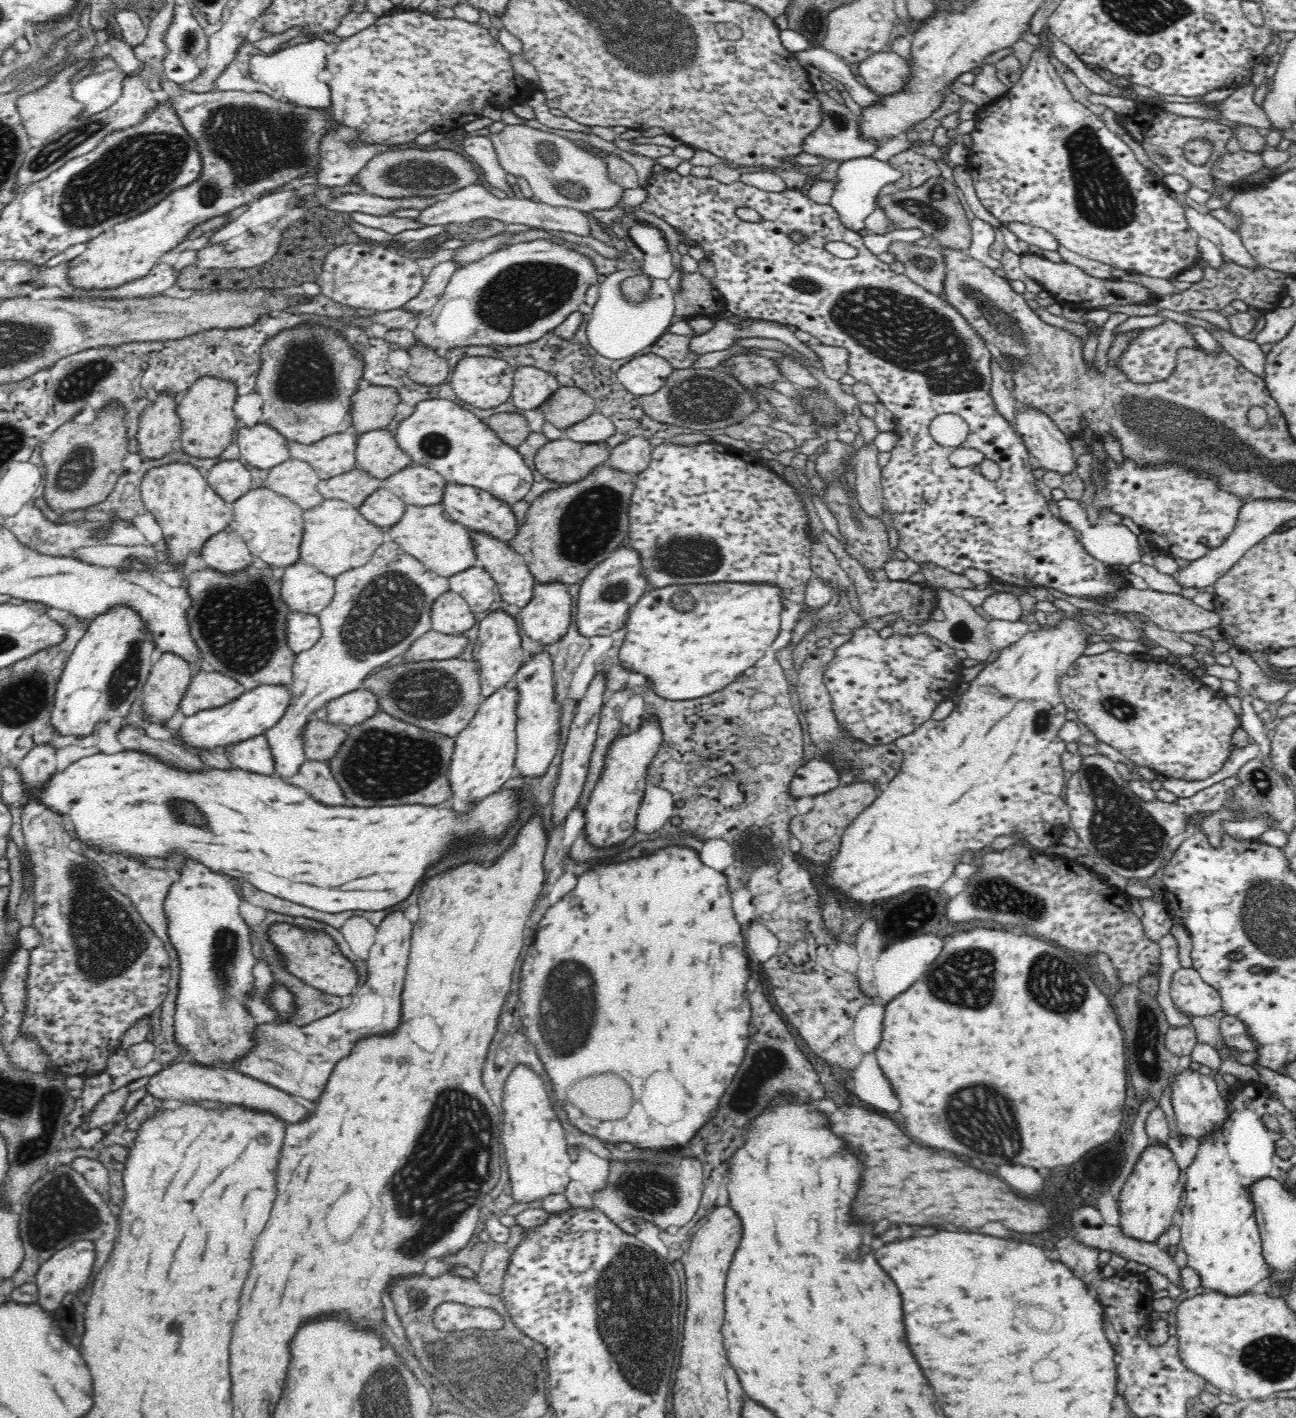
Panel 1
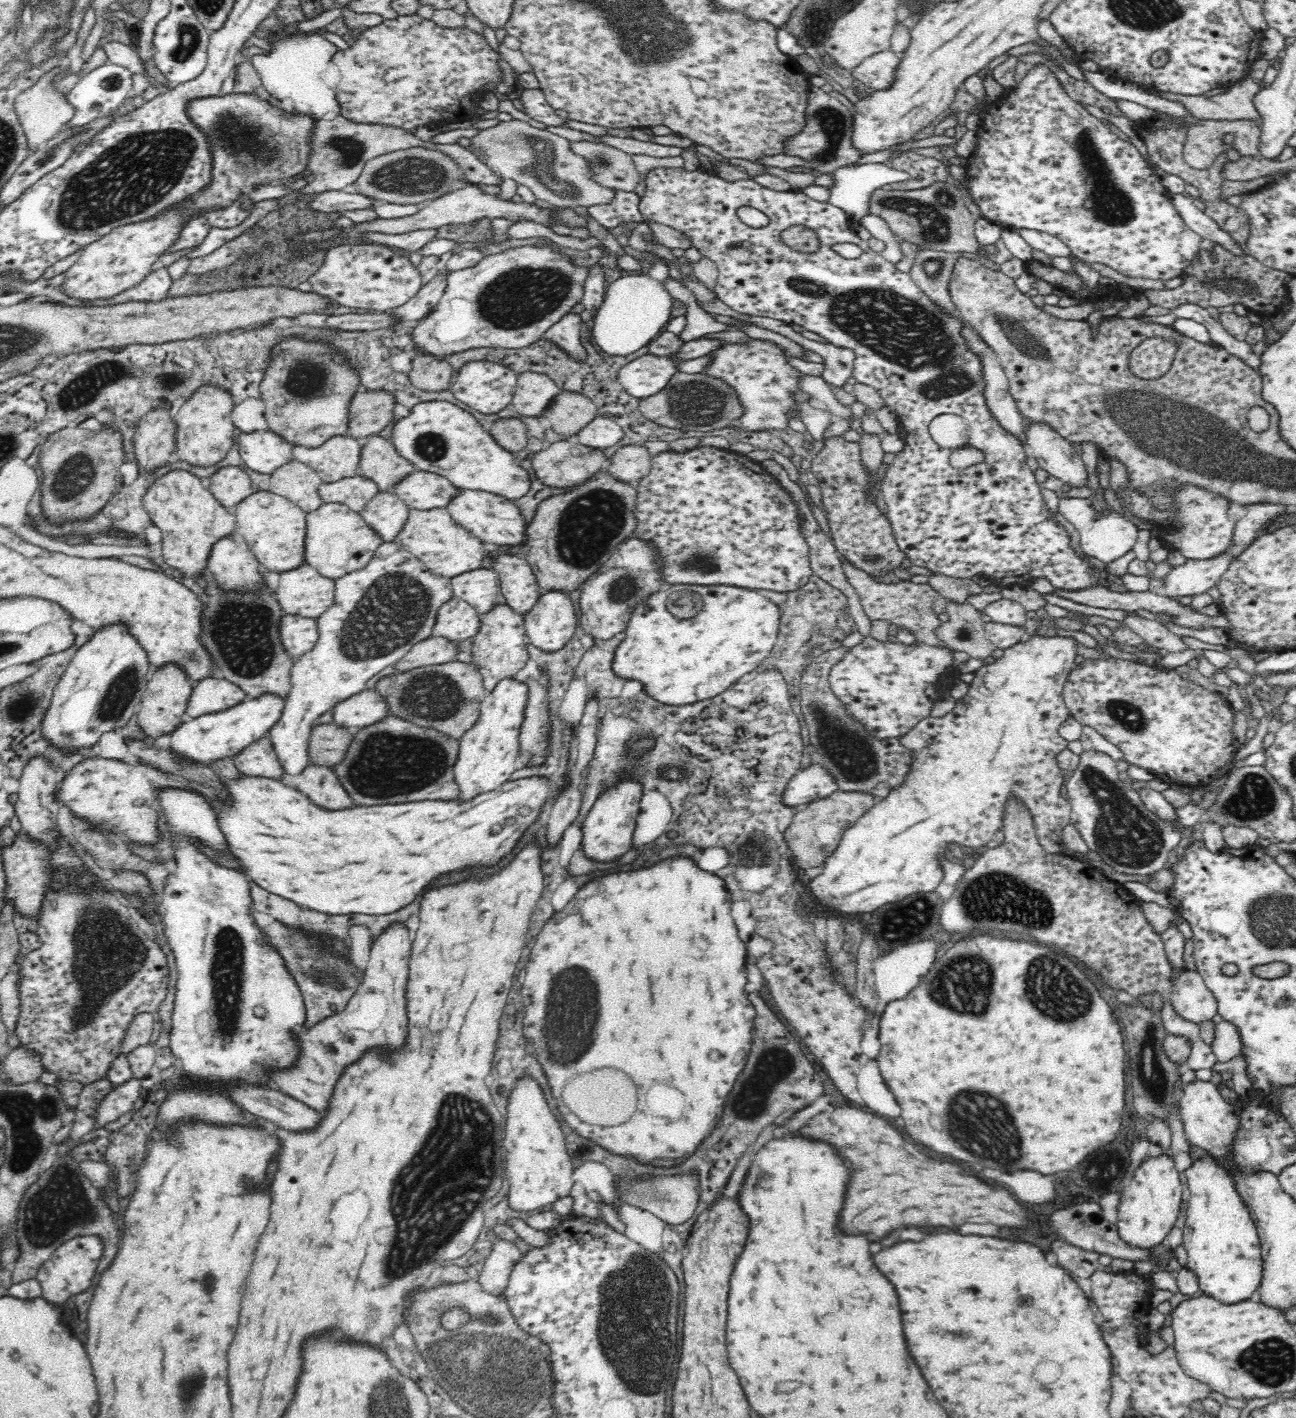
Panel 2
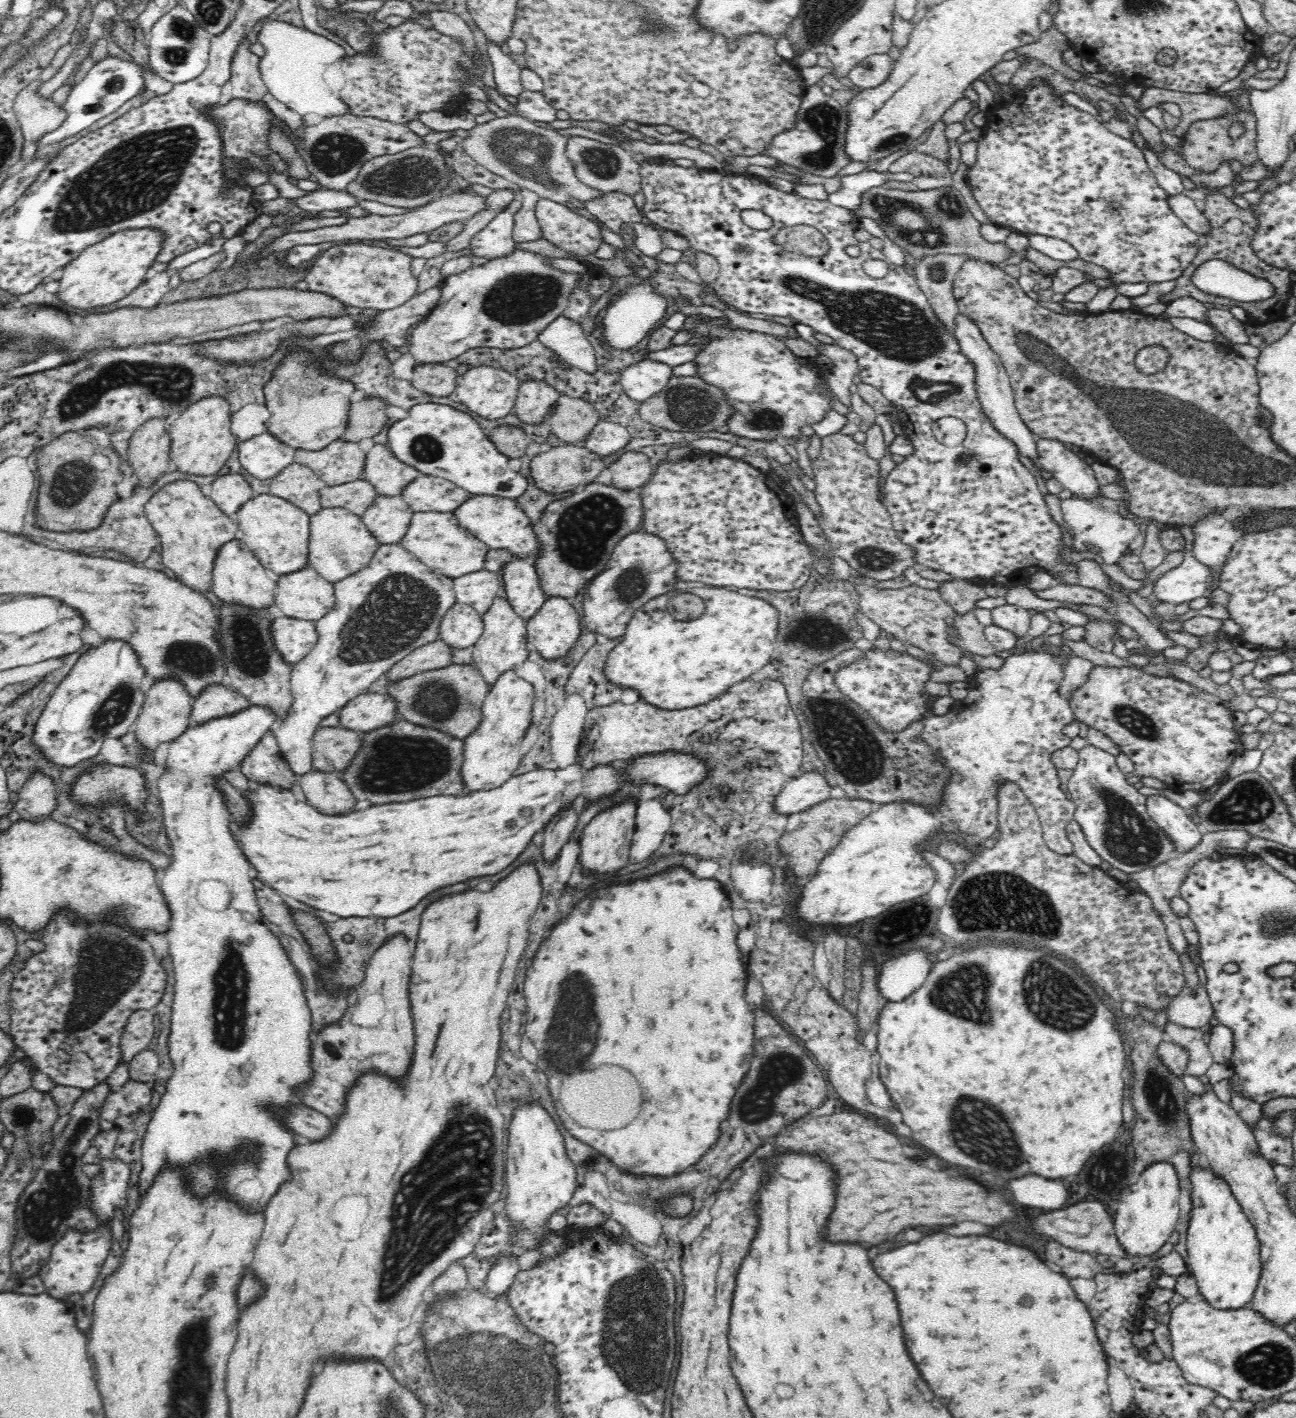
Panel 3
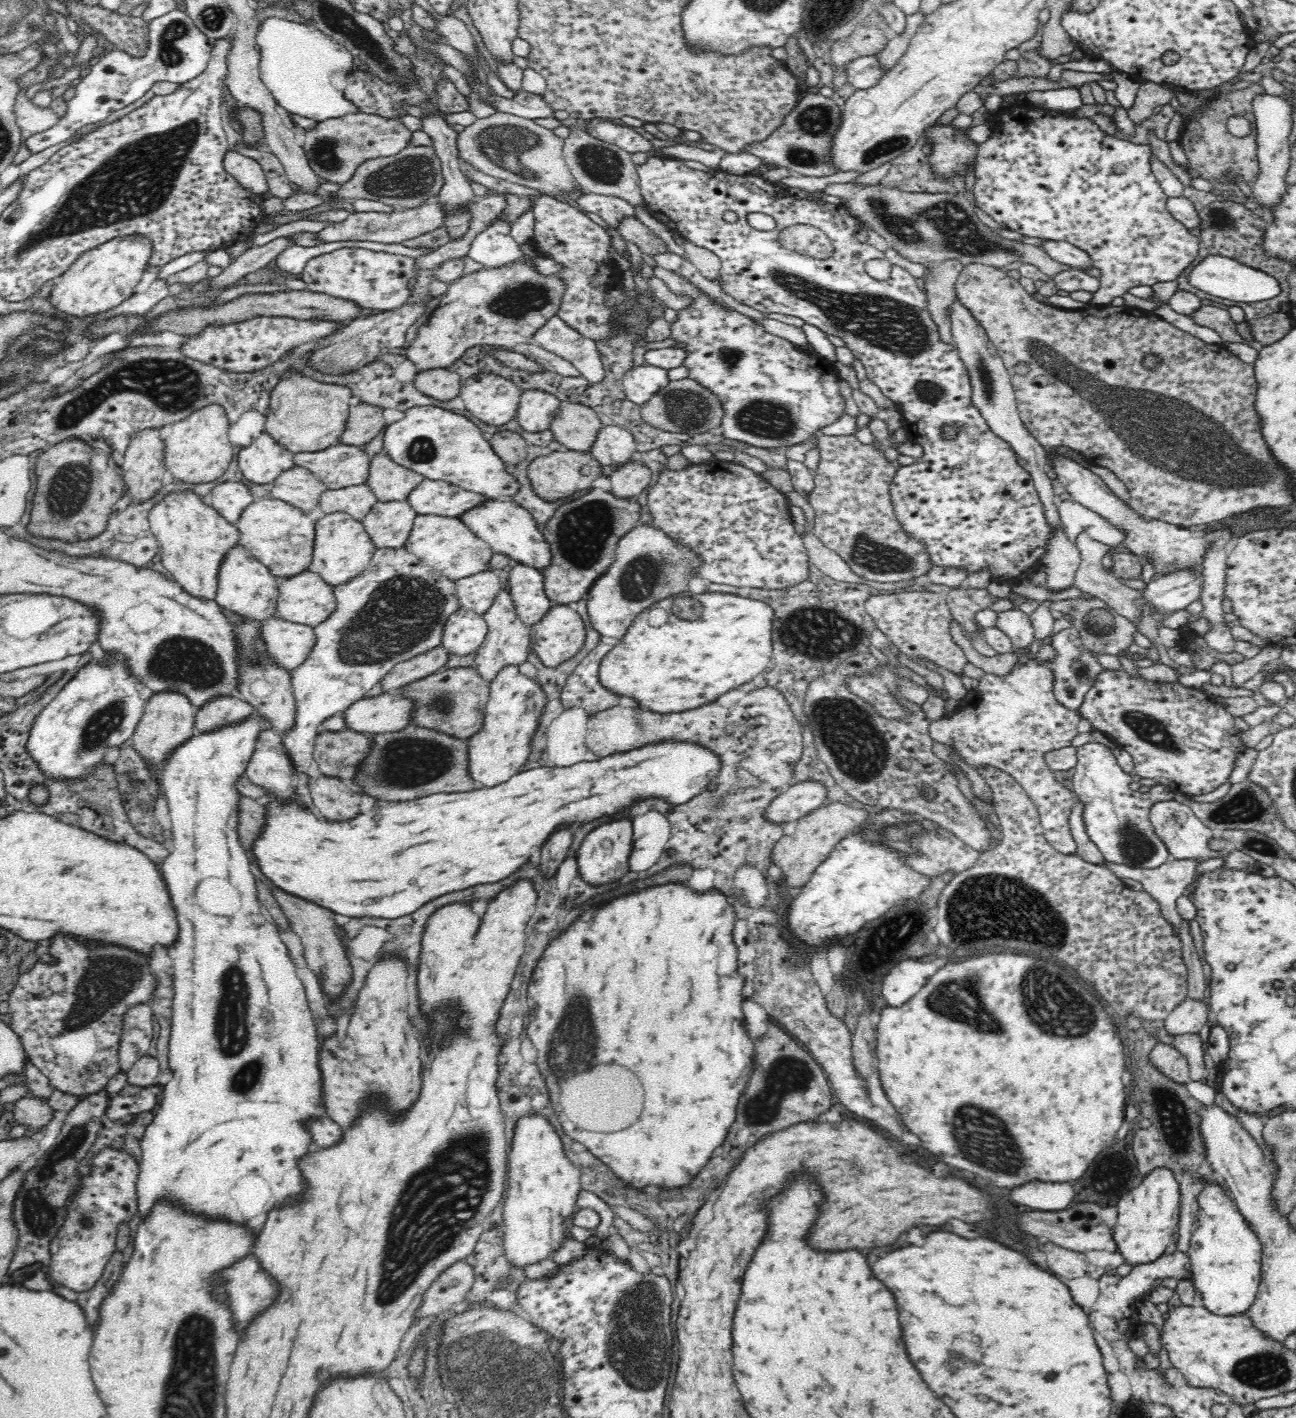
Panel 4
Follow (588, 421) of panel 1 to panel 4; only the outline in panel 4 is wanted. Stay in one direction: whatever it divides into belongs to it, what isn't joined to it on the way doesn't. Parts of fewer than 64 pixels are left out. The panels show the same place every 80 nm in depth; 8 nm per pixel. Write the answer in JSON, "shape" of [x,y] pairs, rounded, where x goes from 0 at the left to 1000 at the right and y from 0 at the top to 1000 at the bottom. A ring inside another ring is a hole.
{"shape":[[[465,300],[463,303],[460,305],[460,310],[455,315],[454,319],[465,328],[478,329],[481,326],[486,326],[486,322],[491,324],[495,316],[491,313],[488,305],[482,302],[474,300]]]}

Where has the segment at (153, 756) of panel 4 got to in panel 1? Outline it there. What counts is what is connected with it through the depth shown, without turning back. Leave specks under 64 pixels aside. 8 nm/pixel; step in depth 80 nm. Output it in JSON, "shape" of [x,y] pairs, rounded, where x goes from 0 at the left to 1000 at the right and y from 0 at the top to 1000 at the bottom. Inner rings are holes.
{"shape":[[[127,460],[117,469],[109,494],[116,510],[125,511],[134,505],[147,482],[148,472],[144,465],[133,460]]]}

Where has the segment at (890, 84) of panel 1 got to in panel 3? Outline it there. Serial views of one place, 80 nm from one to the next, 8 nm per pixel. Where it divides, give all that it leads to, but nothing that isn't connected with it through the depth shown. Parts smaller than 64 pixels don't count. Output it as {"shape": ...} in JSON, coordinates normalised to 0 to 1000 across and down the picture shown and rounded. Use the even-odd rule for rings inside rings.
{"shape":[[[679,37],[670,39],[654,52],[663,62],[674,63],[681,59],[689,49],[691,39]]]}

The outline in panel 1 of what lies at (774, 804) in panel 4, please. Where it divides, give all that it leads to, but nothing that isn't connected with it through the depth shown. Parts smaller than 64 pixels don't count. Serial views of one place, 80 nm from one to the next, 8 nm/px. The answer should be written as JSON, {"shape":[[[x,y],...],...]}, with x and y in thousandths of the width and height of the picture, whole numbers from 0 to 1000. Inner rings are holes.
{"shape":[[[628,534],[616,541],[610,552],[610,559],[613,563],[631,561],[647,554],[648,547],[645,541],[637,534]]]}

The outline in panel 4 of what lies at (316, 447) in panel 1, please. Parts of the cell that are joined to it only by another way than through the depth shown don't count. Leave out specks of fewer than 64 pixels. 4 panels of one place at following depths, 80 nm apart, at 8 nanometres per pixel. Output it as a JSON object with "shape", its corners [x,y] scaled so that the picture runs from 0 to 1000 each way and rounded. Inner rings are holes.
{"shape":[[[264,312],[244,319],[226,319],[226,325],[240,331],[253,344],[282,341],[285,329],[282,318]]]}

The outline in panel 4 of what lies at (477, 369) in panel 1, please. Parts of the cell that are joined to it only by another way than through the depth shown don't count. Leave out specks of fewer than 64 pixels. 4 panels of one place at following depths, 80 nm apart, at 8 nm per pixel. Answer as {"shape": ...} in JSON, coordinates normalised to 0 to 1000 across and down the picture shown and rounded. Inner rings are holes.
{"shape":[[[372,261],[356,269],[354,280],[364,293],[386,300],[397,295],[401,278],[402,274],[395,268]]]}

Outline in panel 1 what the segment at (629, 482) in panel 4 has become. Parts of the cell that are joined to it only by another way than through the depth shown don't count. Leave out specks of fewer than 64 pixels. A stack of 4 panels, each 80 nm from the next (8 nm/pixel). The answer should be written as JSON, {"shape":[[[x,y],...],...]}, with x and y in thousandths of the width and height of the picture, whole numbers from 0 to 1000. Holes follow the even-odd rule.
{"shape":[[[491,306],[488,310],[472,315],[468,327],[475,331],[491,336],[502,326],[503,316],[500,309]]]}

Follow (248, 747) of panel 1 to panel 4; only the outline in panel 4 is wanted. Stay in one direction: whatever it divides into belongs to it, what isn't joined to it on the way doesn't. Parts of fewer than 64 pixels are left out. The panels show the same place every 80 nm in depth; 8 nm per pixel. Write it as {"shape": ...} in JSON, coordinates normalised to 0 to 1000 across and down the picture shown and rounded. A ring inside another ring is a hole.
{"shape":[[[210,515],[204,516],[188,545],[194,553],[211,559],[215,563],[224,563],[233,547],[227,542],[218,524]]]}

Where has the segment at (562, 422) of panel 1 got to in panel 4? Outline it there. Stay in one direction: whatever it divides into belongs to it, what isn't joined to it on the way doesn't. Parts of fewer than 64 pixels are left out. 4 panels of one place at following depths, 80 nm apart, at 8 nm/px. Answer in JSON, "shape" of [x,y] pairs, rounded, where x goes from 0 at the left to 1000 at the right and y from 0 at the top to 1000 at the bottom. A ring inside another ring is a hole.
{"shape":[[[434,282],[423,302],[427,308],[437,316],[454,319],[460,310],[460,305],[465,300],[458,288]]]}

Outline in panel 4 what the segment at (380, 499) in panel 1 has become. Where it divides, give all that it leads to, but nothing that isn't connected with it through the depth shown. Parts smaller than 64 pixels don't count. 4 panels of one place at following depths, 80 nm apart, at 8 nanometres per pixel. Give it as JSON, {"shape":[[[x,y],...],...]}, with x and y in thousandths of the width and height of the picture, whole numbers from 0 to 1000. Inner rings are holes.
{"shape":[[[313,353],[290,353],[279,367],[291,386],[312,386],[322,362]]]}

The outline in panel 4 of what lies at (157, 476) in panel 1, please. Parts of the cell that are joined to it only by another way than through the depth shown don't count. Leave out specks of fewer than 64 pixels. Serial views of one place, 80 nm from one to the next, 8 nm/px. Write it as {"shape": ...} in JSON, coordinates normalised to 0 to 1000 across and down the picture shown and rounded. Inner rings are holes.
{"shape":[[[148,345],[131,346],[114,360],[115,372],[123,382],[125,398],[133,409],[150,420],[165,422],[170,396],[184,384],[184,374]]]}

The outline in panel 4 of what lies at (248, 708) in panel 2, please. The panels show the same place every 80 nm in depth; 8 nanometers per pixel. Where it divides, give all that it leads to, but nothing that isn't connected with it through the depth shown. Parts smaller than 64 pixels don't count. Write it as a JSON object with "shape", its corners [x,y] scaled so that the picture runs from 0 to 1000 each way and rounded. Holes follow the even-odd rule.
{"shape":[[[198,502],[195,505],[182,510],[177,510],[167,513],[164,516],[156,516],[144,520],[139,526],[132,529],[126,543],[123,544],[123,555],[128,562],[132,578],[132,591],[130,592],[131,602],[123,611],[125,619],[130,625],[131,635],[134,638],[137,646],[137,663],[130,670],[134,682],[133,689],[133,709],[132,715],[132,728],[130,735],[130,753],[133,757],[127,765],[127,770],[123,781],[119,786],[117,791],[112,795],[110,804],[107,828],[106,831],[106,848],[107,857],[111,860],[119,850],[122,845],[130,845],[141,853],[149,853],[158,858],[172,858],[176,860],[191,863],[193,867],[199,870],[205,862],[205,858],[211,850],[219,850],[223,846],[232,843],[235,836],[233,829],[230,824],[230,817],[240,811],[239,799],[235,795],[235,791],[239,788],[252,787],[252,782],[247,779],[247,752],[245,752],[246,732],[242,721],[238,705],[228,682],[222,675],[222,669],[215,659],[215,654],[207,647],[205,643],[199,638],[196,619],[193,615],[193,606],[190,599],[184,595],[184,557],[181,551],[184,547],[189,547],[191,536],[196,531],[197,526],[204,516],[202,511],[204,504]]]}

